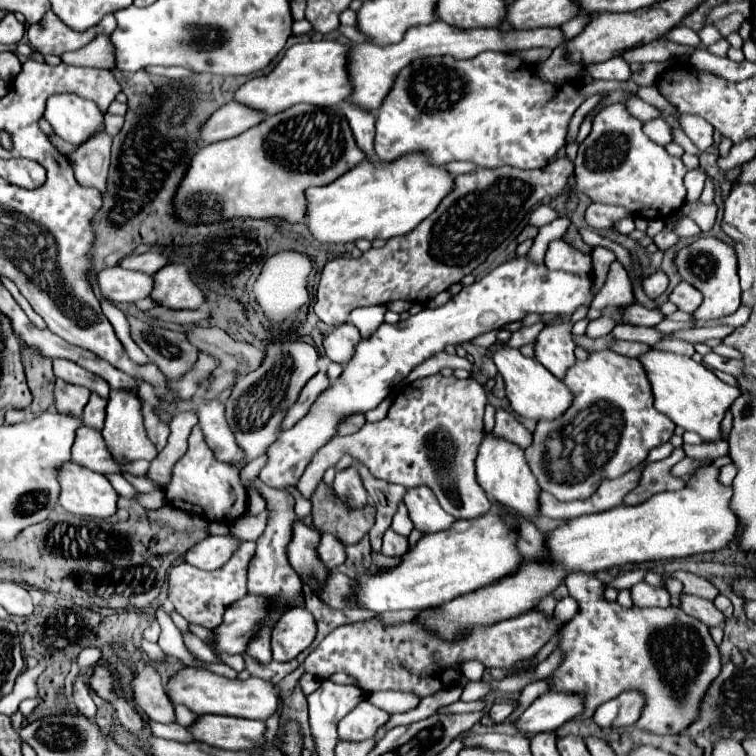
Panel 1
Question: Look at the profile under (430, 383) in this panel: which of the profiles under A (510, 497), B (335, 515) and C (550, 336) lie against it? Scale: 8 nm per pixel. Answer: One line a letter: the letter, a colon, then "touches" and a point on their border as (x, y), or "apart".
A: touches (475, 472)
B: touches (315, 488)
C: apart

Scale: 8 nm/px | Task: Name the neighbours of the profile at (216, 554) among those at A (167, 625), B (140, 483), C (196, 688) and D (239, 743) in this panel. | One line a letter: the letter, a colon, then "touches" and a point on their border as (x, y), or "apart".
A: apart
B: apart
C: apart
D: apart

